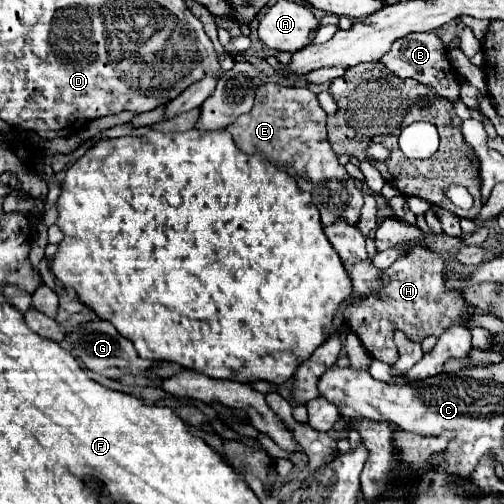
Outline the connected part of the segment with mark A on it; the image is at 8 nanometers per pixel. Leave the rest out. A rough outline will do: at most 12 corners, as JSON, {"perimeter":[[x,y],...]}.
{"perimeter":[[279,1],[259,21],[259,39],[295,53],[317,35],[299,1]]}

